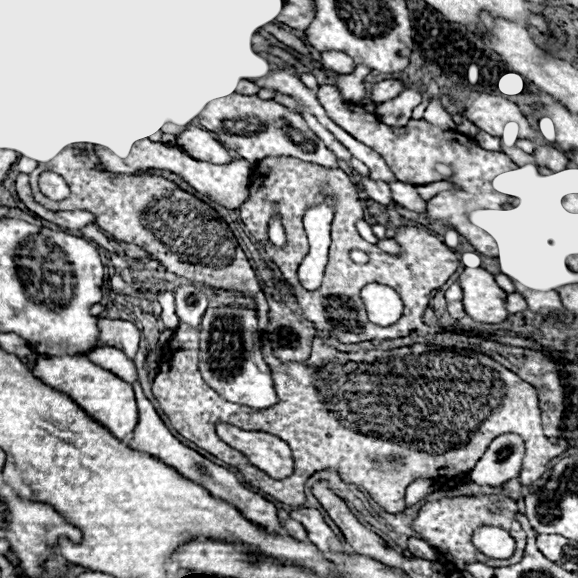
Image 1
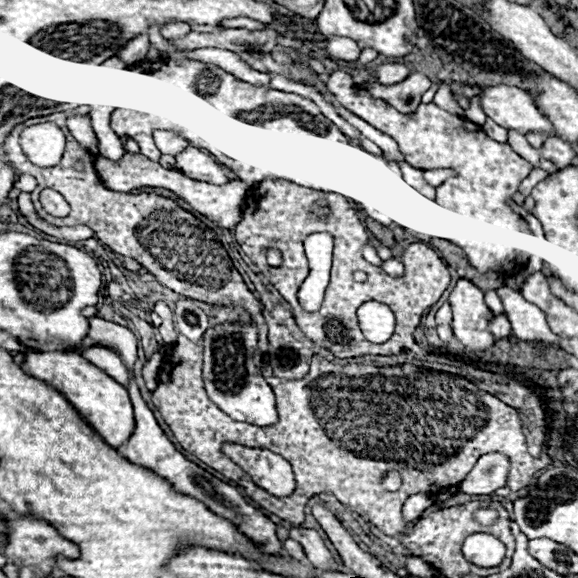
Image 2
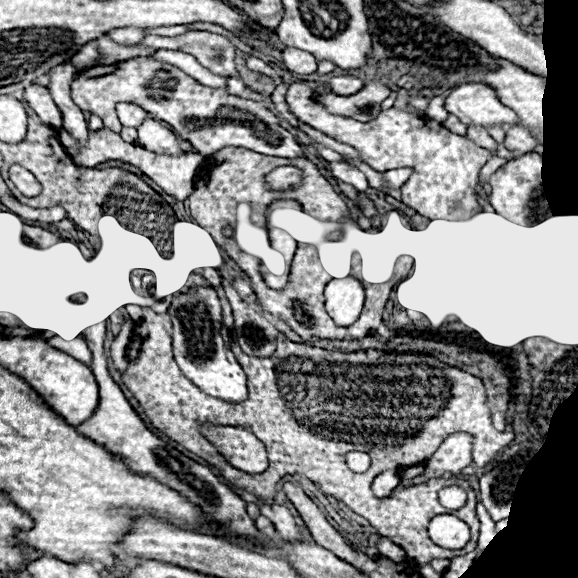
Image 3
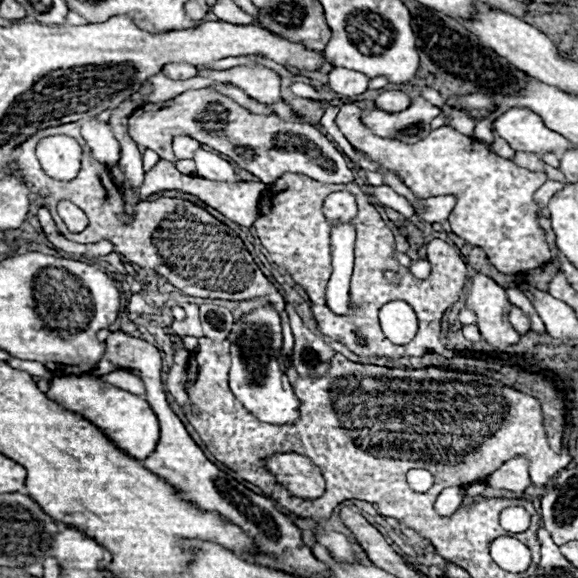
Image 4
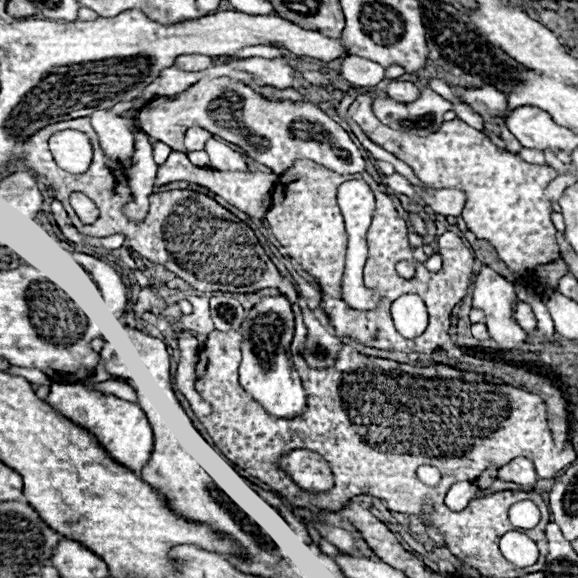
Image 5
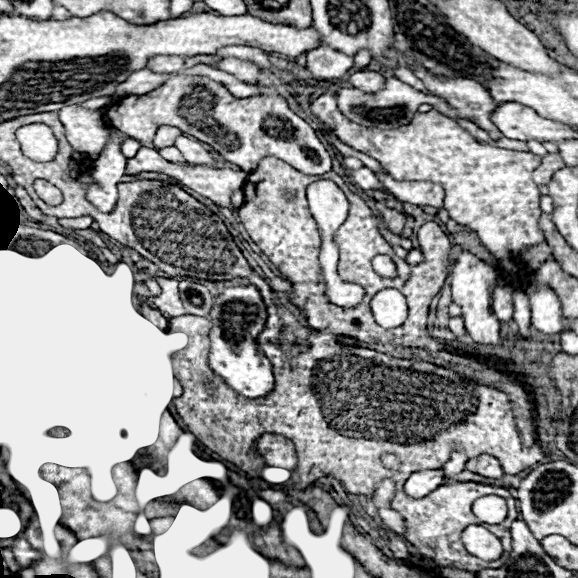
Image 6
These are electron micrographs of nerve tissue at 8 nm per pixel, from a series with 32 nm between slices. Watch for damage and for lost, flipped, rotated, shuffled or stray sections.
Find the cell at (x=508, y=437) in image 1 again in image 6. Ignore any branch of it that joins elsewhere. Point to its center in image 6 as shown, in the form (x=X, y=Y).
(x=487, y=465)

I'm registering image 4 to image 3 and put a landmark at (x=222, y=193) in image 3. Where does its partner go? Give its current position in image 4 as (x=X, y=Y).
(x=290, y=220)

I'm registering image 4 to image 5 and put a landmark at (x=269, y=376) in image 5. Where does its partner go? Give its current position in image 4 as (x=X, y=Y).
(x=258, y=382)

